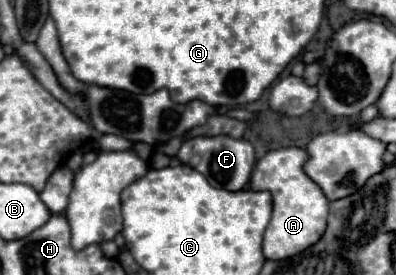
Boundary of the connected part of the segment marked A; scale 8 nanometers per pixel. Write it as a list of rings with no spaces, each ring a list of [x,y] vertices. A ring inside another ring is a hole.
[[[284,147],[266,153],[254,167],[250,189],[270,191],[274,197],[274,211],[270,225],[264,233],[264,257],[266,259],[286,259],[302,253],[310,245],[318,243],[326,229],[328,219],[328,199],[322,189],[304,173],[308,153],[300,147]]]

